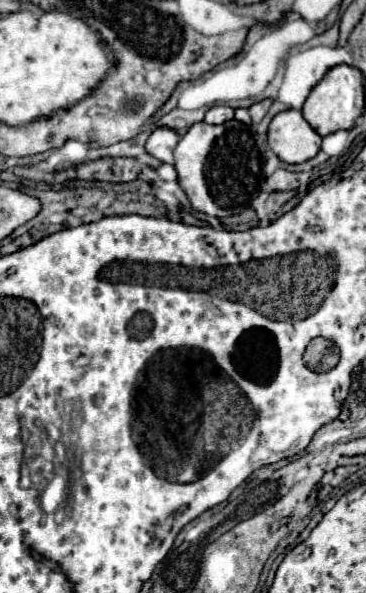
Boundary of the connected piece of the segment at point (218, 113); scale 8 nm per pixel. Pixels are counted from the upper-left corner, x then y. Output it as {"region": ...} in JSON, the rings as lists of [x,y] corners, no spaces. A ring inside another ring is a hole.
{"region":[[[218,105],[218,107],[210,107],[206,111],[204,123],[226,123],[230,119],[234,119],[234,109],[228,105]]]}

